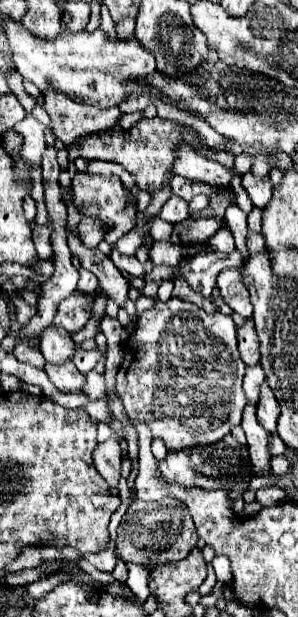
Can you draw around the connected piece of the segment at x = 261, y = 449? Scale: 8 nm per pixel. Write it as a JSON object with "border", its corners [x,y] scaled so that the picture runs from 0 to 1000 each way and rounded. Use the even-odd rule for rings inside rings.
{"border":[[[826,653],[819,669],[812,669],[812,695],[826,699],[832,708],[832,728],[839,728],[839,747],[852,757],[852,770],[906,770],[906,708],[913,702],[899,702],[866,676],[859,676],[859,656],[852,653]]]}

